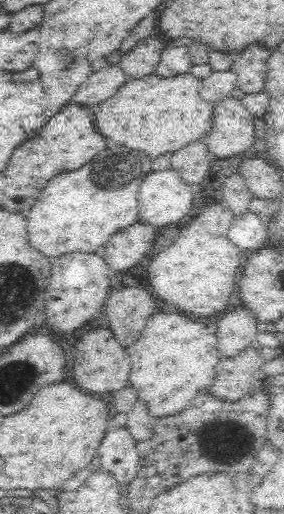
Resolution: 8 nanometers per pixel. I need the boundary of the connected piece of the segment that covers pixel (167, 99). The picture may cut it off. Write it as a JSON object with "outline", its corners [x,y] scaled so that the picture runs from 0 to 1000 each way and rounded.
{"outline":[[[669,140],[592,150],[539,142],[468,154],[335,208],[335,251],[377,272],[489,288],[532,307],[613,298],[673,272],[725,270],[746,253],[757,200],[708,189],[711,173],[711,154]]]}

